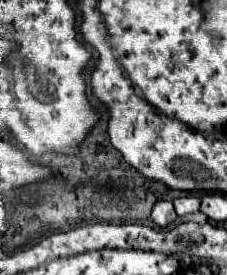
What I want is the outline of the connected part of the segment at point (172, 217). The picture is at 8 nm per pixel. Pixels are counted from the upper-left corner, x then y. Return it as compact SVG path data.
M160 200L160 202L156 202L156 206L152 208L152 220L154 220L160 228L172 226L172 224L178 220L172 202L170 202L170 200Z

